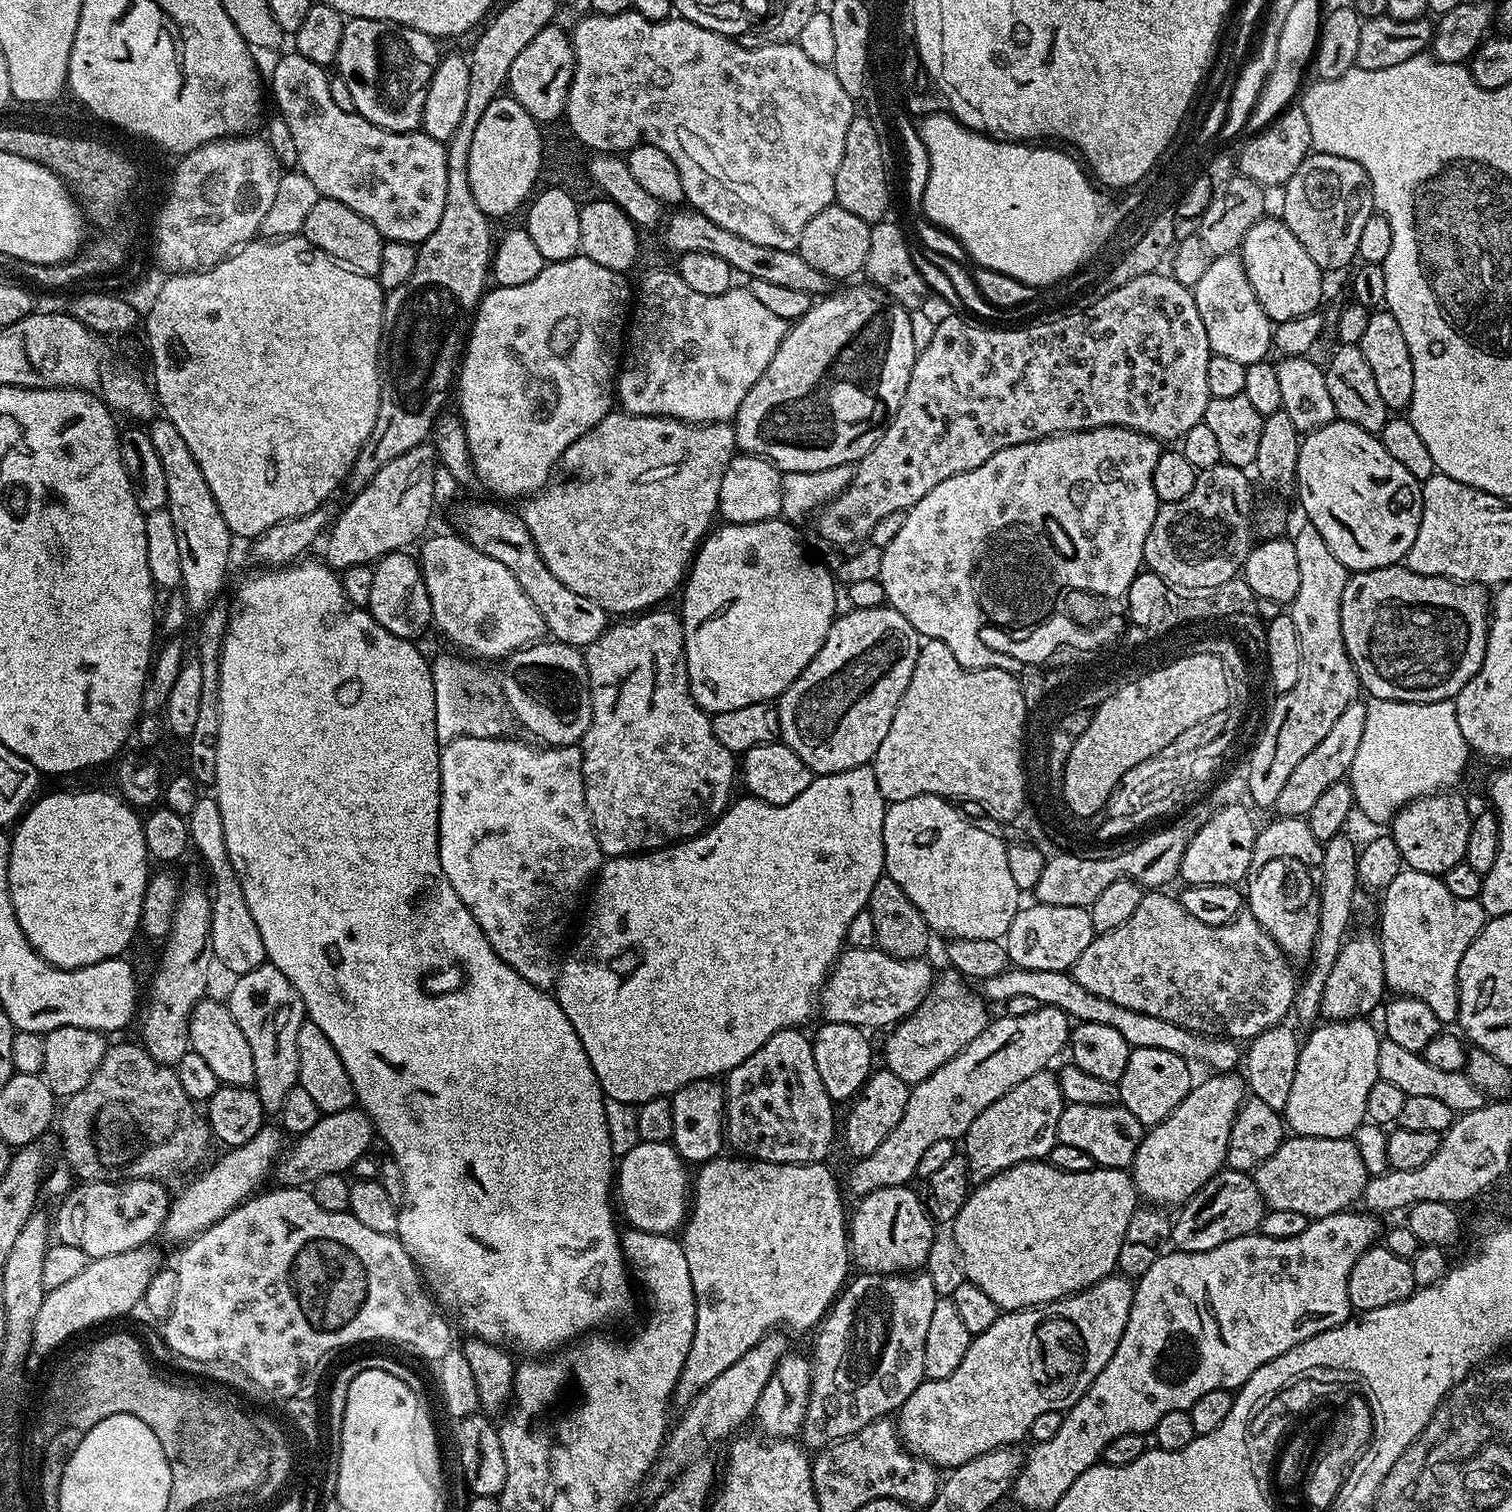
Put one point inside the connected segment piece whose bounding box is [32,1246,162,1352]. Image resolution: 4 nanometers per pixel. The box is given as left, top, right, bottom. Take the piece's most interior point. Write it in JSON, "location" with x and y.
{"location":[112,1286]}

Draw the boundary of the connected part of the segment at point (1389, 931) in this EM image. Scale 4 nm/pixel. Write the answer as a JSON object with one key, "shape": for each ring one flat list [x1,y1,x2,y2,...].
{"shape":[[1405,867,1404,871,1398,874,1398,878,1394,878,1394,882,1390,882,1390,886,1382,889,1383,896,1384,901,1380,904,1380,932,1378,931,1378,939,1382,946,1382,966,1384,967,1384,983,1387,991,1402,996,1413,996,1422,1002,1426,1002,1426,1006,1430,1006,1430,1010,1434,1010,1434,1014,1438,1014,1441,1025,1448,1026,1451,1020,1453,1023,1460,1015,1460,979,1458,978,1458,966,1462,962,1462,954,1466,954,1470,942,1474,942,1474,938,1478,938,1478,934,1484,928,1486,923,1484,907,1481,906,1479,900,1454,898,1454,894,1450,894,1450,890,1446,890,1441,877,1431,876,1430,874,1419,872,1409,867]]}

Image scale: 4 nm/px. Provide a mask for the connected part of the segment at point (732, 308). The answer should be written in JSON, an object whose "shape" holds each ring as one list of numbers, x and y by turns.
{"shape":[[679,271,652,272,640,284,640,292,635,293,634,307,630,312,630,323,626,328,626,343,622,349,622,359,618,364,618,375,616,377,615,395,621,409,635,416,666,416,669,420,683,420,685,424,715,424,717,422,735,421,738,414,738,406,750,394,750,386,762,378,762,370,770,366,770,358,778,354,778,346,782,346,782,338,787,334,789,321,778,318,773,314,747,287,733,286,726,290,726,294,698,294,698,290,690,290,686,282,682,282]]}

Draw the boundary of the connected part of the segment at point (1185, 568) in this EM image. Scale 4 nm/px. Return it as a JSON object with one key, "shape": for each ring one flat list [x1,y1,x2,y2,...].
{"shape":[[1221,462,1196,473,1194,490,1182,502,1160,504,1144,543,1147,571,1161,576,1173,589,1231,585,1231,580,1241,575,1248,551,1254,547,1254,507,1248,475,1243,468]]}

